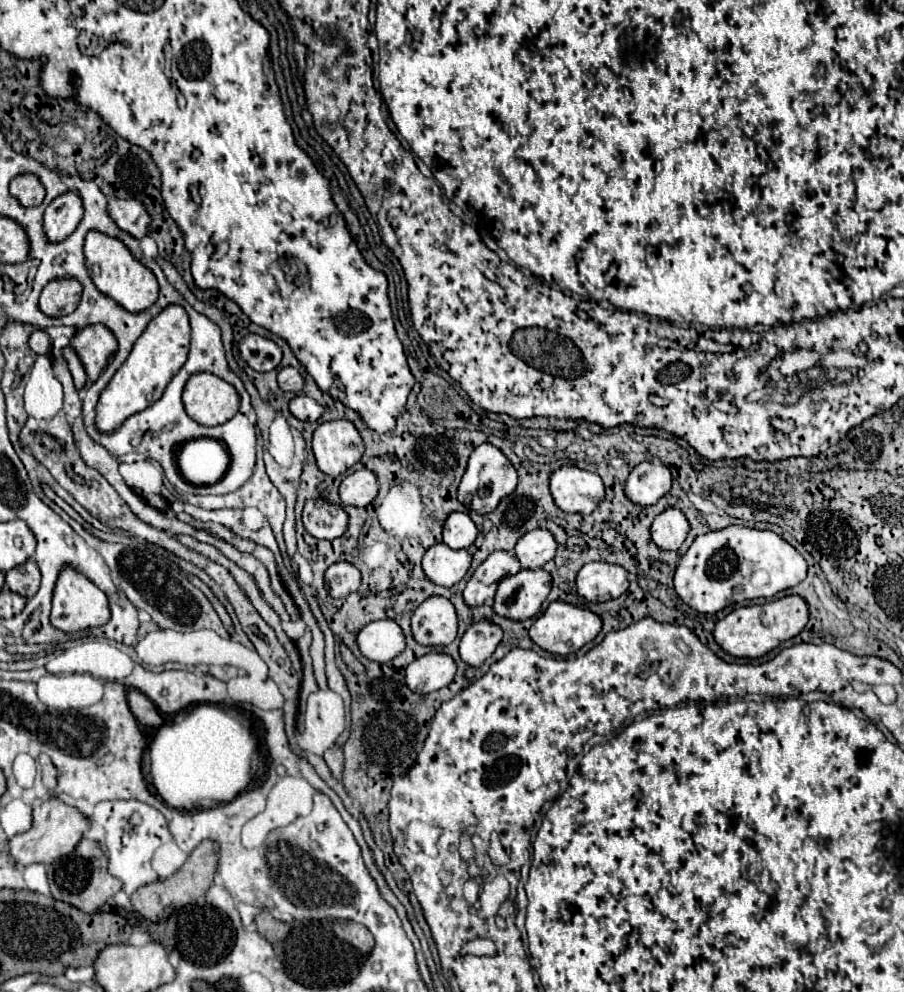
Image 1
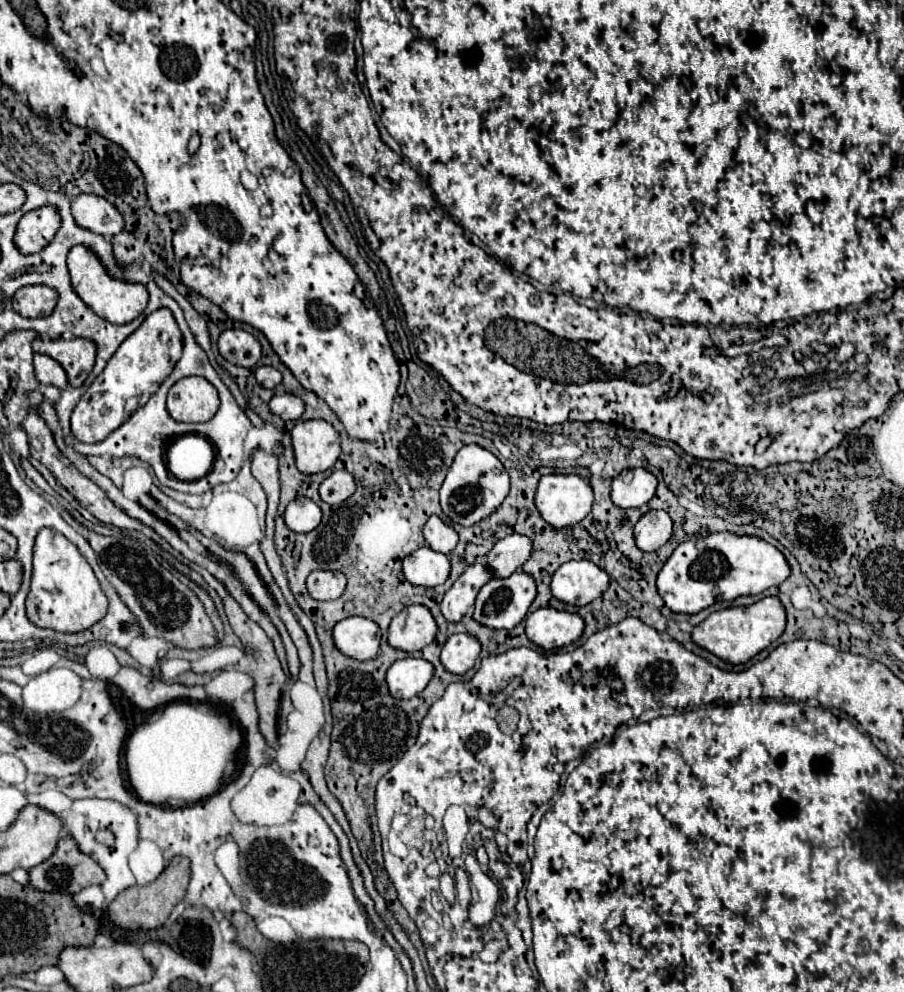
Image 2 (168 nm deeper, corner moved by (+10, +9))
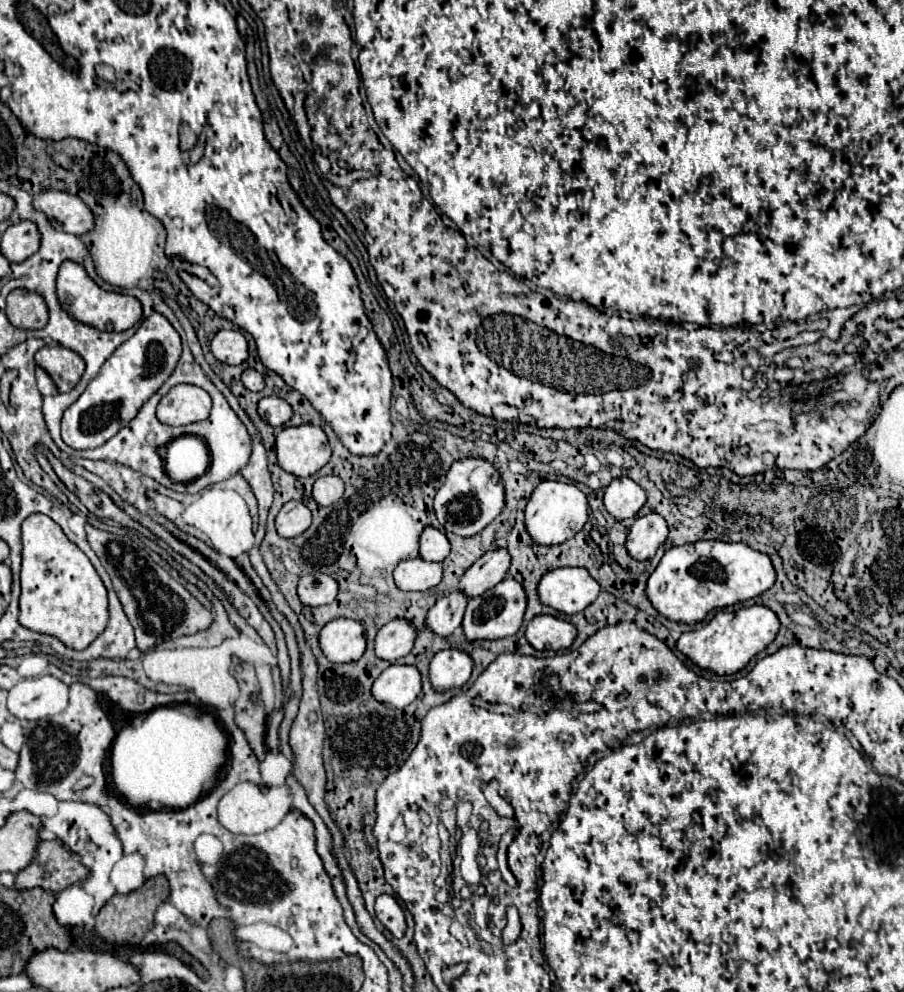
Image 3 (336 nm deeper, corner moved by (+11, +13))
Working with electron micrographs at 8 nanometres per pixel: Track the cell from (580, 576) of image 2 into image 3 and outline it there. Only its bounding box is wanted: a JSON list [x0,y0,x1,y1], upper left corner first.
[538,568,600,614]

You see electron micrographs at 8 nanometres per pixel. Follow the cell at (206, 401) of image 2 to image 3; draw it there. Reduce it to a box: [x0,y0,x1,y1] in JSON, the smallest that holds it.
[156,386,212,426]

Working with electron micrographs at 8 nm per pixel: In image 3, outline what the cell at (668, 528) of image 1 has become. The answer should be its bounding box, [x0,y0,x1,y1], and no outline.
[626,512,668,562]

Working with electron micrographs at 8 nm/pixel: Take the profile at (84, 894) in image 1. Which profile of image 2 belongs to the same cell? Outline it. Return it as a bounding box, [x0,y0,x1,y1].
[29,836,107,894]

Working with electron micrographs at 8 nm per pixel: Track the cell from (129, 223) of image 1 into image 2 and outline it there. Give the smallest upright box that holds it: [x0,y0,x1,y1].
[73,194,125,238]

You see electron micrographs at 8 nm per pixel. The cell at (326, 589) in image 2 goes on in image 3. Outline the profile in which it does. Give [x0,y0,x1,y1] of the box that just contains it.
[298,574,338,606]

